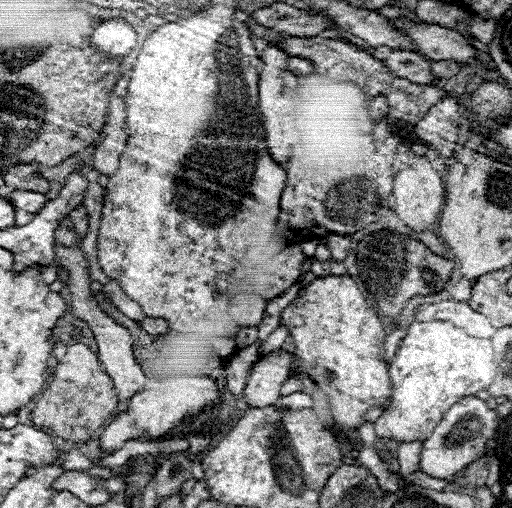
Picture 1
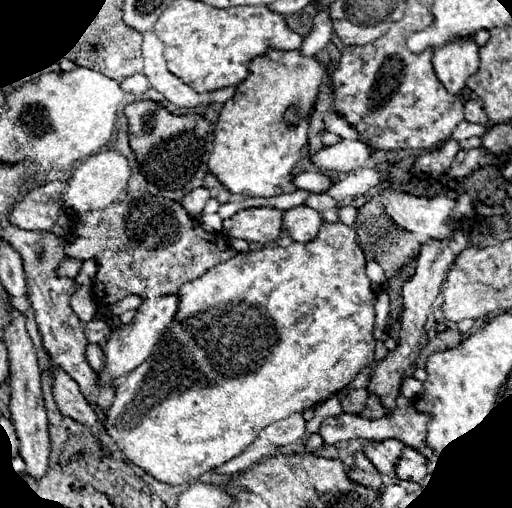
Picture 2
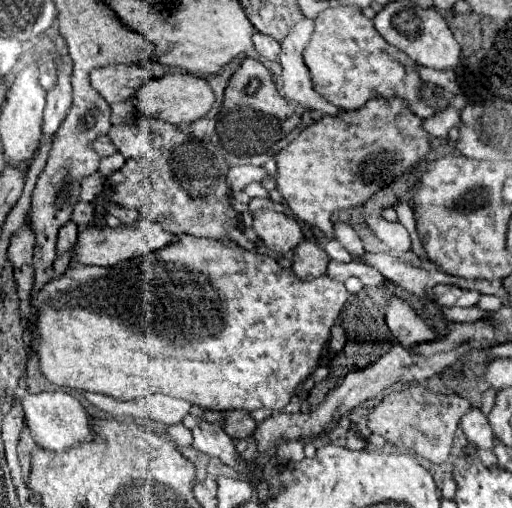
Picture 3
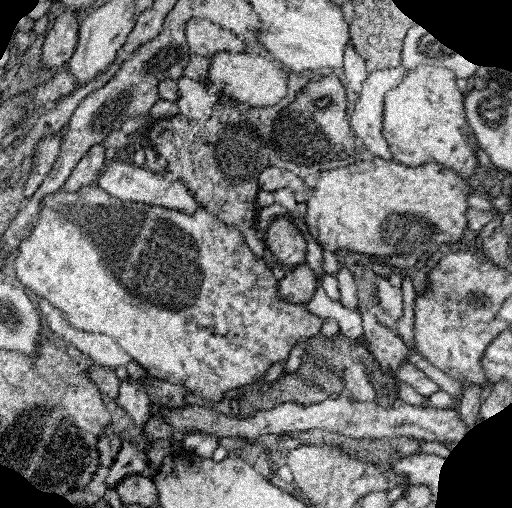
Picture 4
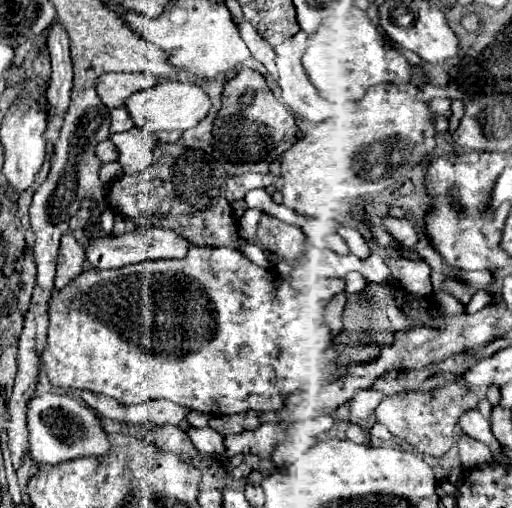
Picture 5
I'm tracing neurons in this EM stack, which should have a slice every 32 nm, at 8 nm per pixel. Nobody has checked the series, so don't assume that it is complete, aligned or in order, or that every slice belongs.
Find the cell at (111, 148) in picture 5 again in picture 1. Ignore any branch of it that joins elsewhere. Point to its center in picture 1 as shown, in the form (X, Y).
(377, 108)

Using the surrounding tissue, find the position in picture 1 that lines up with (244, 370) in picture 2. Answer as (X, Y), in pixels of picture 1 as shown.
(181, 165)

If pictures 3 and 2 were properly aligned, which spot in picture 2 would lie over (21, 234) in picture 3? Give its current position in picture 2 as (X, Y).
(61, 386)

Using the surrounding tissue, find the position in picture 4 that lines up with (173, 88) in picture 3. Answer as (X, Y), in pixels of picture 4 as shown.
(254, 68)

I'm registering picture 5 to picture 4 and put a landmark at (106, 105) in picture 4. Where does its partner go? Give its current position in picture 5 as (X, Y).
(56, 193)

